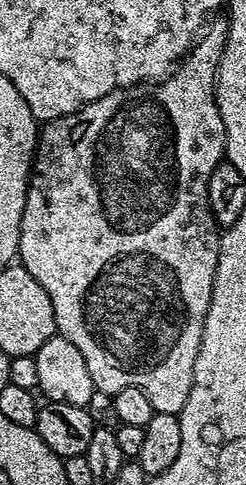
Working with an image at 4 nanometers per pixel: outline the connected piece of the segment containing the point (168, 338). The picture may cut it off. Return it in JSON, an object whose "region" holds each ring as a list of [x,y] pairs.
{"region":[[[220,16],[212,17],[210,21],[206,23],[205,29],[200,33],[195,45],[187,51],[187,55],[183,58],[183,61],[180,62],[166,78],[160,78],[157,82],[140,82],[137,86],[120,86],[113,92],[101,96],[101,100],[93,100],[69,116],[61,116],[52,122],[42,123],[39,140],[35,148],[35,161],[31,163],[31,177],[27,187],[27,195],[25,196],[25,212],[21,216],[21,236],[19,237],[19,253],[17,255],[18,261],[29,272],[29,276],[33,276],[33,280],[37,280],[37,284],[41,284],[41,288],[45,288],[45,292],[49,292],[49,300],[53,304],[56,331],[58,331],[65,340],[69,340],[69,344],[74,344],[74,346],[80,350],[81,356],[85,356],[85,365],[89,367],[89,376],[93,376],[95,388],[112,396],[117,392],[121,392],[121,388],[141,388],[141,392],[145,392],[145,396],[149,396],[149,404],[153,404],[153,408],[157,414],[179,415],[185,408],[185,400],[189,400],[191,381],[193,380],[193,368],[197,360],[197,352],[201,348],[203,325],[205,324],[207,309],[211,303],[213,280],[217,272],[221,230],[220,227],[216,226],[215,217],[212,216],[211,209],[209,208],[209,176],[213,176],[213,168],[217,168],[219,163],[224,161],[227,153],[225,124],[221,120],[221,112],[217,108],[217,100],[215,99],[215,74],[219,70],[219,61],[221,60],[223,49],[227,43],[227,18],[223,16],[221,16],[221,18],[219,17]]]}

